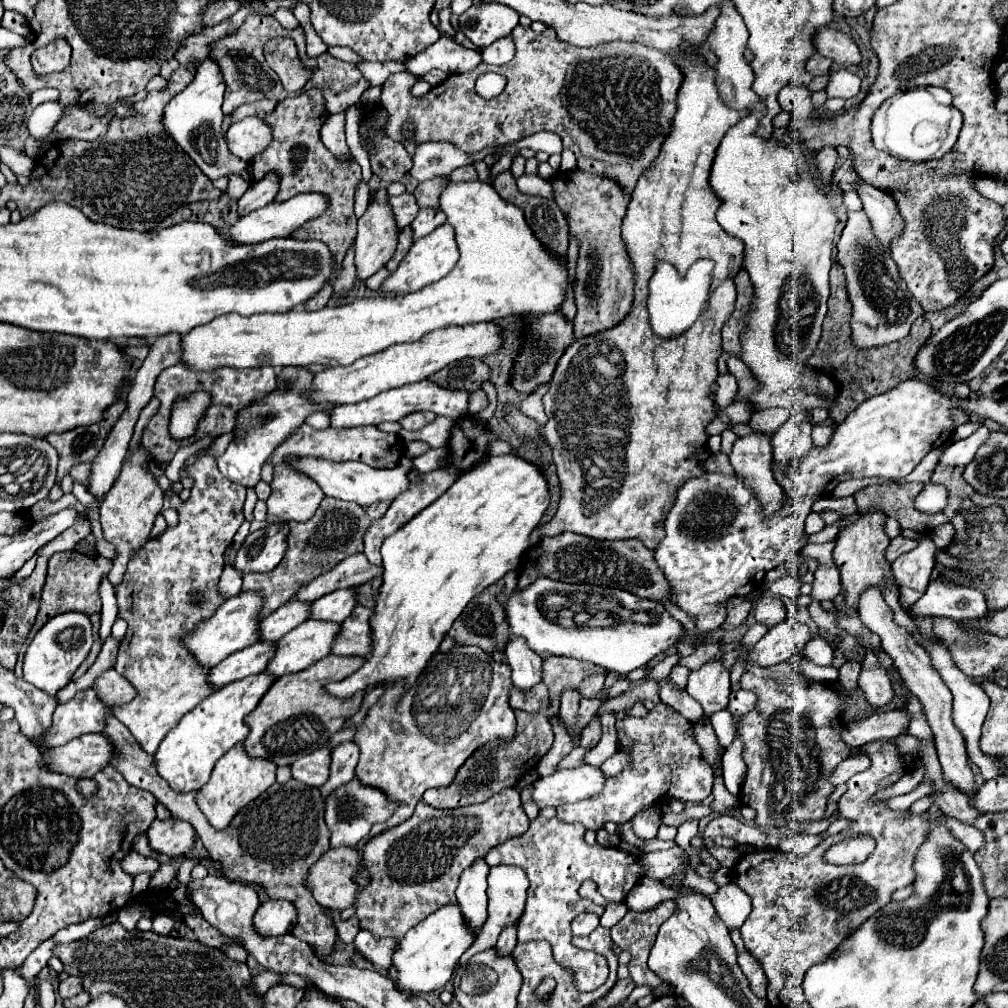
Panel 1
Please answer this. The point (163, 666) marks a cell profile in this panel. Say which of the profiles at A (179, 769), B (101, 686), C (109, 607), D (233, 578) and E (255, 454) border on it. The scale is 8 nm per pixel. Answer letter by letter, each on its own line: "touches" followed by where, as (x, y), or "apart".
A: touches (181, 719)
B: touches (131, 685)
C: touches (116, 601)
D: touches (219, 582)
E: touches (227, 477)

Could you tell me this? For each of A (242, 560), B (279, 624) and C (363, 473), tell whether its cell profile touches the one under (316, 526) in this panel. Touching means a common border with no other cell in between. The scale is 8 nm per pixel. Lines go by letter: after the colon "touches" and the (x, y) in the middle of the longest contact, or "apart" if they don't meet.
A: touches (280, 561)
B: touches (277, 608)
C: touches (355, 502)

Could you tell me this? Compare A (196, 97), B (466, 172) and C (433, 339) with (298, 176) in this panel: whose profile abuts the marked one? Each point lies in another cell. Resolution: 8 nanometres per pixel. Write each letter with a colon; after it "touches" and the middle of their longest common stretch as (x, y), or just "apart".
A: touches (252, 171)
B: apart
C: apart

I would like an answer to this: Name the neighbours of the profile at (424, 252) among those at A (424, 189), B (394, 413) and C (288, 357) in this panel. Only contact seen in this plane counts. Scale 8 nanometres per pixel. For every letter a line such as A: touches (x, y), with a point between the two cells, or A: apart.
A: apart
B: apart
C: touches (444, 275)

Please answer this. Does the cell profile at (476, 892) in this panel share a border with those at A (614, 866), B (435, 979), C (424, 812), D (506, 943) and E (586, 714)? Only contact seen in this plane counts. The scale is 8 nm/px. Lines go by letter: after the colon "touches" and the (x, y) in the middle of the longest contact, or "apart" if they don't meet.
A: touches (487, 862)
B: touches (465, 917)
C: touches (461, 874)
D: apart
E: apart

